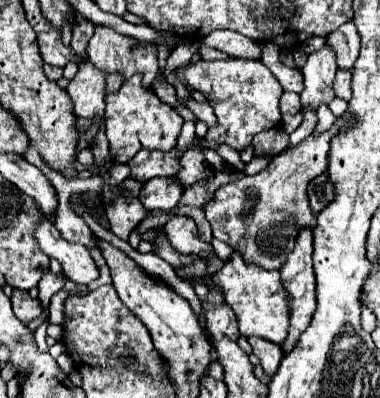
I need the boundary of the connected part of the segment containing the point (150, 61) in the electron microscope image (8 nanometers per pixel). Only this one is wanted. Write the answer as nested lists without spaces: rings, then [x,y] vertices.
[[[95,28],[93,38],[89,40],[89,60],[97,66],[97,70],[105,72],[105,74],[121,74],[125,80],[129,80],[133,74],[143,74],[143,88],[151,88],[159,66],[157,66],[157,50],[153,44],[133,44],[135,40],[131,36],[123,36],[111,28]]]

